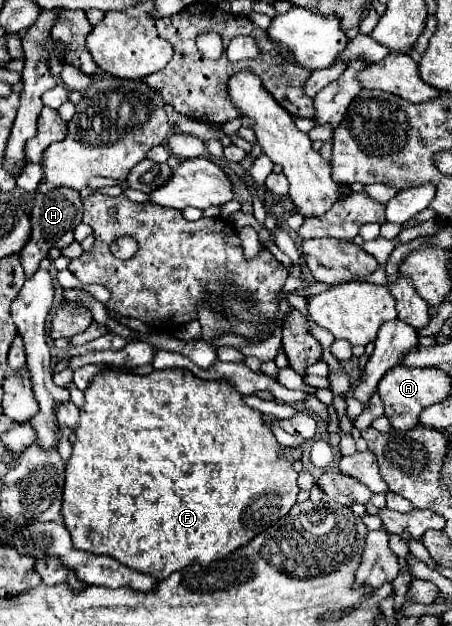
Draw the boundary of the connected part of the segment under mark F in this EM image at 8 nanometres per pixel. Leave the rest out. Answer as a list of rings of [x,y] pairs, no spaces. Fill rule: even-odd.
[[[185,368],[153,370],[153,372],[143,374],[143,376],[141,376],[141,374],[111,372],[111,370],[109,370],[109,372],[103,372],[103,374],[95,376],[93,382],[89,384],[89,388],[85,390],[85,404],[83,404],[83,408],[79,410],[79,424],[77,424],[77,428],[75,428],[75,436],[77,436],[77,440],[75,440],[75,444],[73,444],[73,454],[71,454],[71,458],[69,458],[69,462],[67,462],[67,470],[65,470],[65,490],[63,490],[63,508],[61,508],[61,516],[63,516],[65,526],[67,526],[67,530],[69,530],[71,538],[73,538],[73,546],[75,546],[77,550],[89,550],[89,552],[99,554],[99,556],[111,556],[111,558],[119,560],[121,564],[125,564],[127,568],[137,570],[137,572],[143,572],[143,574],[149,574],[149,576],[153,576],[153,578],[157,578],[157,580],[163,580],[163,578],[167,578],[169,574],[173,574],[175,570],[187,568],[189,564],[209,566],[209,564],[215,562],[215,560],[223,560],[225,556],[229,556],[231,552],[235,552],[237,548],[241,548],[243,544],[247,544],[249,540],[253,540],[261,530],[265,530],[267,526],[271,526],[273,522],[277,522],[279,518],[283,518],[283,516],[289,512],[289,508],[297,502],[297,494],[299,494],[297,476],[299,476],[299,474],[293,470],[291,462],[283,462],[283,460],[277,458],[277,448],[279,448],[279,444],[277,444],[275,436],[271,434],[271,430],[267,430],[267,426],[265,426],[265,422],[263,422],[263,418],[261,418],[261,412],[249,408],[249,406],[241,400],[241,394],[235,392],[235,390],[233,390],[231,386],[227,386],[225,382],[221,382],[221,380],[217,380],[217,382],[201,380],[201,378],[193,376],[193,374],[191,374],[189,370],[185,370]]]

